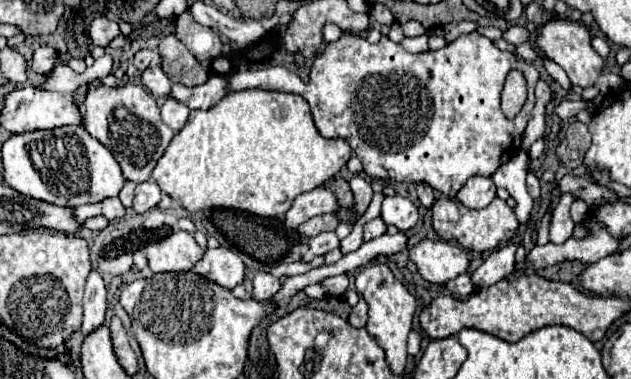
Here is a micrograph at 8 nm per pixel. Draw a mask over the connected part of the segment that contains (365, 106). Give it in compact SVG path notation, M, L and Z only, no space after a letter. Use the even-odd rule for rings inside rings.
M477 31L469 35L461 35L459 39L447 43L439 51L425 53L407 53L401 45L389 41L389 37L381 37L379 43L371 45L361 35L345 33L339 41L327 43L327 53L323 53L323 63L313 63L309 73L309 83L299 81L295 73L281 65L265 67L265 69L245 69L229 75L229 85L233 91L243 89L269 89L269 91L285 91L297 93L305 97L311 107L311 115L317 131L327 139L347 139L355 155L363 163L363 171L369 177L385 179L393 183L427 183L443 195L455 197L463 183L475 175L491 177L501 163L513 159L521 149L521 137L529 119L529 113L535 105L533 89L539 81L539 71L519 59L509 51L499 51L489 39L479 35ZM511 69L523 73L527 81L527 101L521 113L509 121L501 113L501 91L505 79Z

